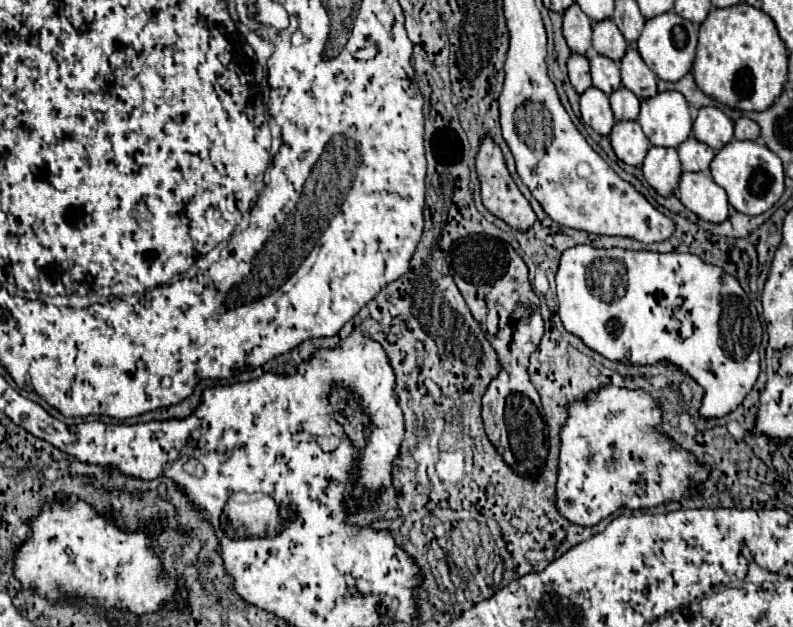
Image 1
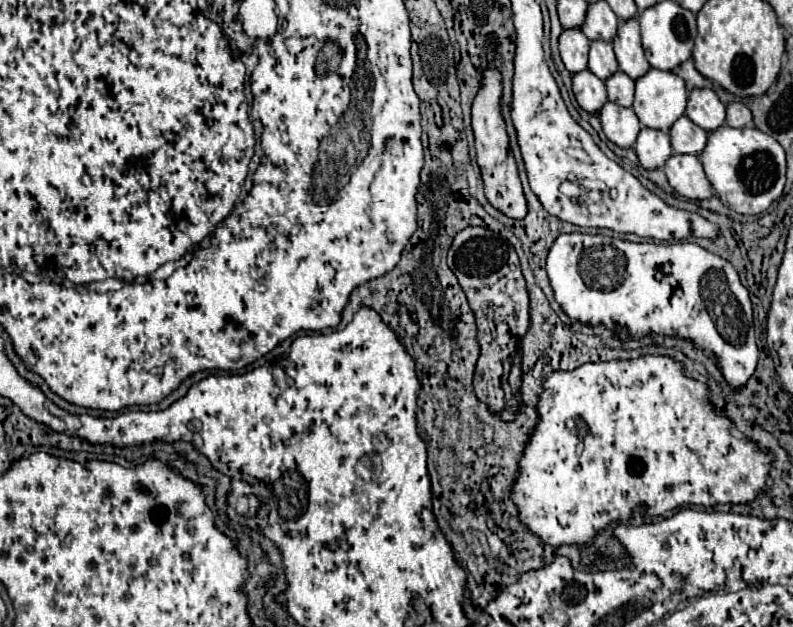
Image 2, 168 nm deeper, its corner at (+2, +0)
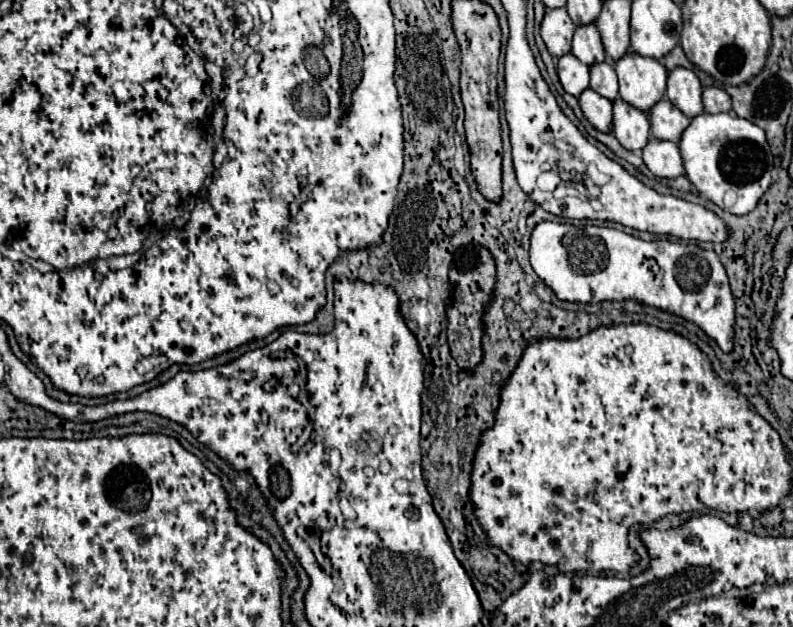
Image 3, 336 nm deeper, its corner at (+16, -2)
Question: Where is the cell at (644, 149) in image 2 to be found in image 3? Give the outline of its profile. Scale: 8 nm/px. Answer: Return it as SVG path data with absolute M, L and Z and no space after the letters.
M624 99L612 101L612 131L616 139L630 151L640 151L650 137L650 121L648 115L630 103L624 103Z

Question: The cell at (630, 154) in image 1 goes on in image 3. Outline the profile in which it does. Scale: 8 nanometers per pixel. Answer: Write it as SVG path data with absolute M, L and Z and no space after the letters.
M588 87L578 95L578 103L586 119L598 131L604 131L604 133L612 131L612 101L610 99L604 99L602 95L598 95L596 91Z

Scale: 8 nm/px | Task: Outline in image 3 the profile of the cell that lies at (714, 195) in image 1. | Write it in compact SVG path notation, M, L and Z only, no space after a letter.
M650 137L646 147L642 149L642 159L656 177L672 179L672 177L684 175L684 165L682 165L682 157L678 151L678 143Z

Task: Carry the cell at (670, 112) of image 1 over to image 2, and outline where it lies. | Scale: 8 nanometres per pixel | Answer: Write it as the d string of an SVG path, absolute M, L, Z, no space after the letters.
M650 69L636 81L634 111L642 127L668 133L670 125L684 115L686 97L686 85L678 75Z

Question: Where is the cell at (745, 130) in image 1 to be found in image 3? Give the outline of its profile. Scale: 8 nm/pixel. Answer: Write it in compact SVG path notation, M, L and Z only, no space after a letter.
M708 85L702 89L702 103L706 113L720 113L720 111L730 111L732 109L732 99L730 95L716 85Z

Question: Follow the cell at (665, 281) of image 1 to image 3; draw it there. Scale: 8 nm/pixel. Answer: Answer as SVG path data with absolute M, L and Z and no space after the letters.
M542 221L532 229L530 265L562 301L598 303L630 297L696 323L716 339L722 351L732 351L734 299L716 251L668 239L644 241L614 227L574 227L570 223Z

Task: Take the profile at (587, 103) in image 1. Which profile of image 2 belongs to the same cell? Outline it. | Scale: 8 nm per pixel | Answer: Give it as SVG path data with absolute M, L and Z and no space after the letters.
M588 69L574 75L574 89L572 91L576 95L578 105L590 115L596 115L598 109L602 109L602 105L608 101L606 85Z

